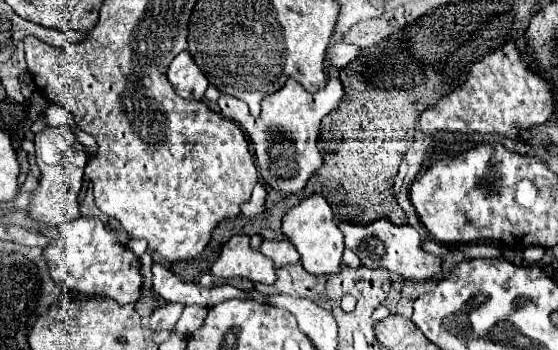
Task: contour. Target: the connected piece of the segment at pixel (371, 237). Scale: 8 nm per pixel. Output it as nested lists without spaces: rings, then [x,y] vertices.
[[[376,219],[368,225],[354,225],[348,221],[338,221],[338,229],[344,233],[346,247],[352,249],[360,257],[362,265],[366,265],[368,269],[382,267],[412,281],[432,279],[440,273],[440,257],[430,255],[420,249],[422,239],[410,225],[398,227],[398,225],[392,225],[388,219]]]

